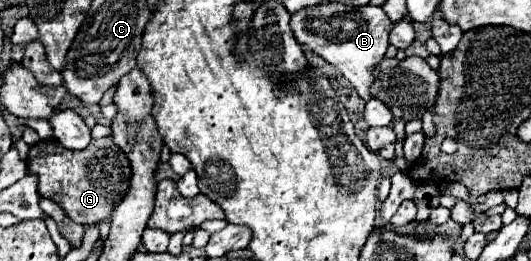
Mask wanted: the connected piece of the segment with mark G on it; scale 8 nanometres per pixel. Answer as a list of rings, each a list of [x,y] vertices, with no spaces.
[[[112,137],[94,139],[82,151],[64,149],[56,139],[46,139],[30,147],[28,173],[38,177],[40,197],[58,203],[66,215],[80,223],[92,225],[110,219],[112,209],[122,201],[130,185],[130,163]]]

